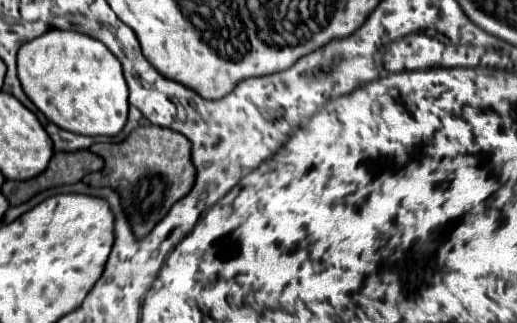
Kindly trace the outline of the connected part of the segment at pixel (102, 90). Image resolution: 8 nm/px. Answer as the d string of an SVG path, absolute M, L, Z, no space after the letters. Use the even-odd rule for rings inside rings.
M45 32L19 48L17 72L23 92L59 128L81 136L117 136L123 130L127 84L121 64L103 42L81 32Z

